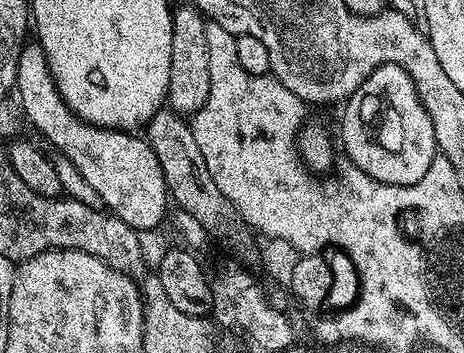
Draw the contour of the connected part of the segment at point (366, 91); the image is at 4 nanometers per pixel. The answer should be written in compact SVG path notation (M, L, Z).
M386 66L372 72L371 75L355 90L348 100L344 101L345 117L341 120L341 140L345 143L344 155L359 170L363 170L371 178L384 184L417 184L423 174L431 166L437 155L435 142L435 126L431 126L431 118L415 90L415 82L407 74L407 70L396 66Z

